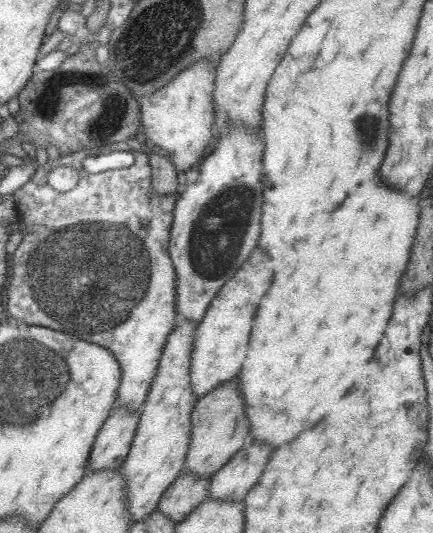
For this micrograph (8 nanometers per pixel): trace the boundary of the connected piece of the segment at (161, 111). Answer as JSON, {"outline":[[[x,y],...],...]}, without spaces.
{"outline":[[[208,59],[197,62],[174,82],[138,100],[141,122],[149,142],[168,151],[179,171],[188,172],[192,164],[210,149],[208,142],[216,124],[216,72],[217,68]]]}

